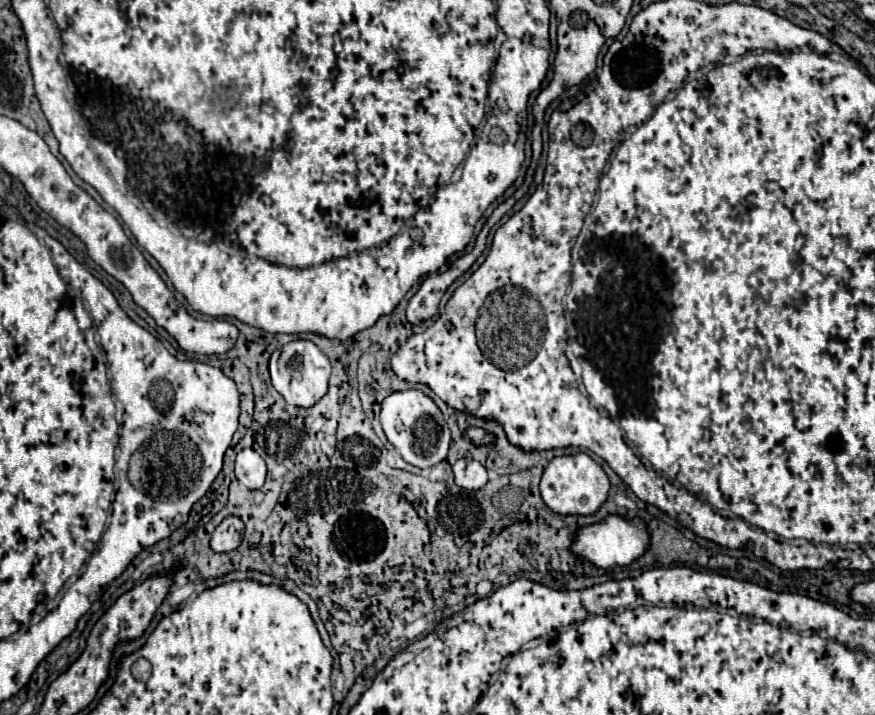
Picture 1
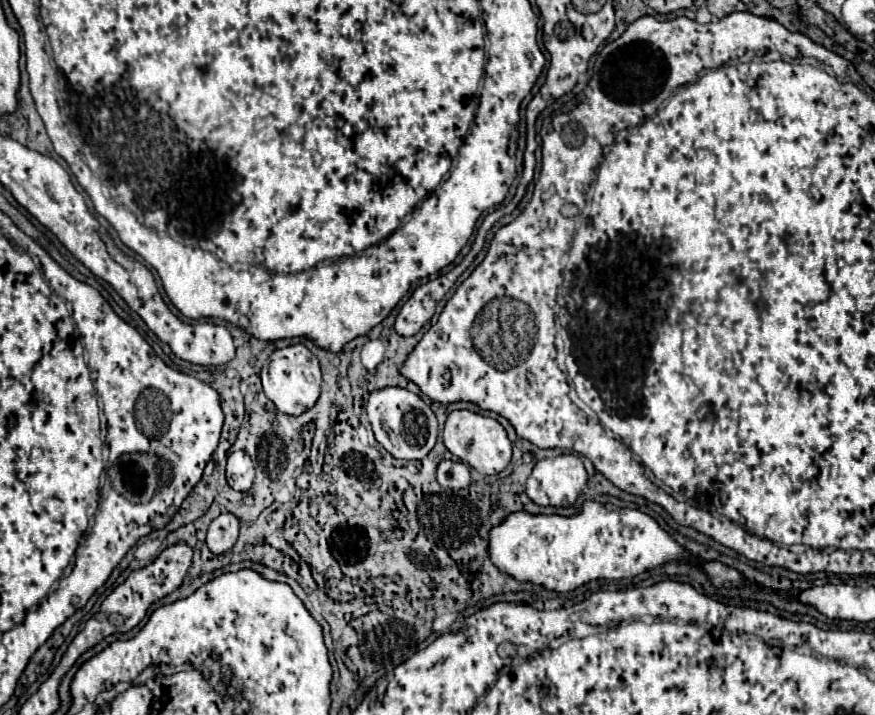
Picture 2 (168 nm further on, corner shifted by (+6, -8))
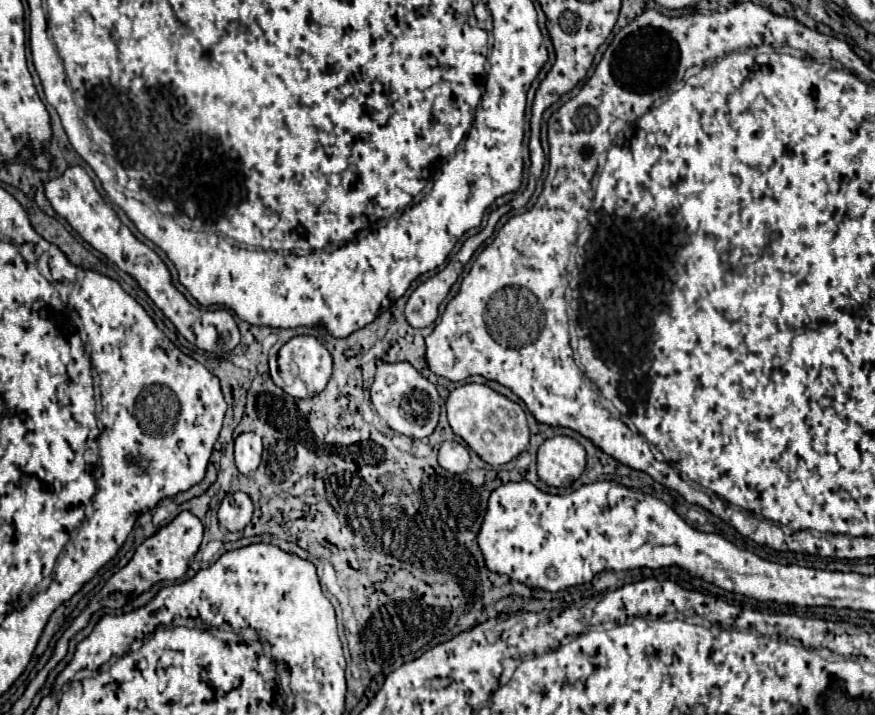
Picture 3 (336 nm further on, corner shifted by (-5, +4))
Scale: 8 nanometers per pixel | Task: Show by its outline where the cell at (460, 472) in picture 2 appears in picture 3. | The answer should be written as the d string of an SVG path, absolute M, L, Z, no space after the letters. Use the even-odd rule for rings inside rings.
M444 441L438 451L438 463L450 473L466 473L470 467L470 453L456 441Z

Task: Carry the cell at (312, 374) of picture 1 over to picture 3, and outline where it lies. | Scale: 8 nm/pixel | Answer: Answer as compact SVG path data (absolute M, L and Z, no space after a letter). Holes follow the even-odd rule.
M312 335L292 337L278 351L278 367L272 371L272 379L278 387L282 387L288 395L296 399L308 399L318 395L332 375L332 357L330 351Z

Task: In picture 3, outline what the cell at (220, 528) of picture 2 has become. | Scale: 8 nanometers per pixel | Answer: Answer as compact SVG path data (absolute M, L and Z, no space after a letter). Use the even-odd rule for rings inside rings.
M232 493L226 495L220 509L218 509L218 521L224 529L236 533L242 531L252 519L252 501L246 493Z

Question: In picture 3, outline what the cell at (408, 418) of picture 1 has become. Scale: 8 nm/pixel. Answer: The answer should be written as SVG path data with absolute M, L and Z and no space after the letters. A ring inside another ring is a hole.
M384 363L378 367L370 387L372 403L378 415L396 431L414 439L430 437L440 417L440 397L436 387L424 379L410 363Z

